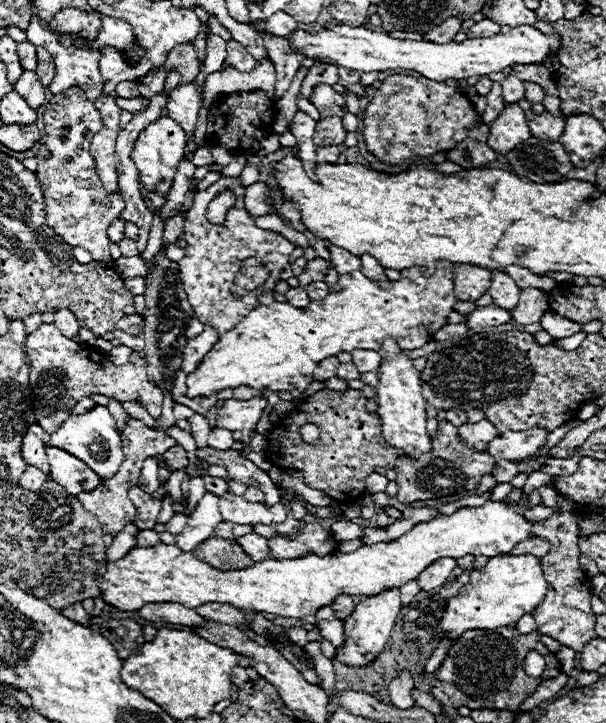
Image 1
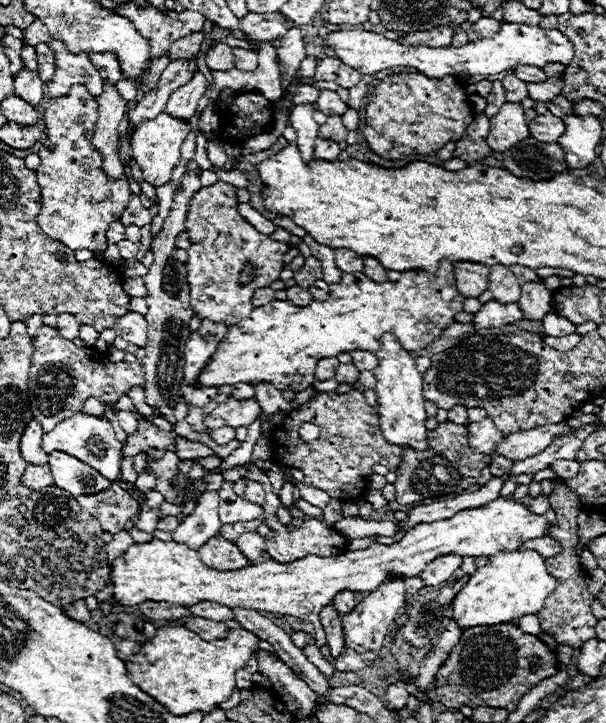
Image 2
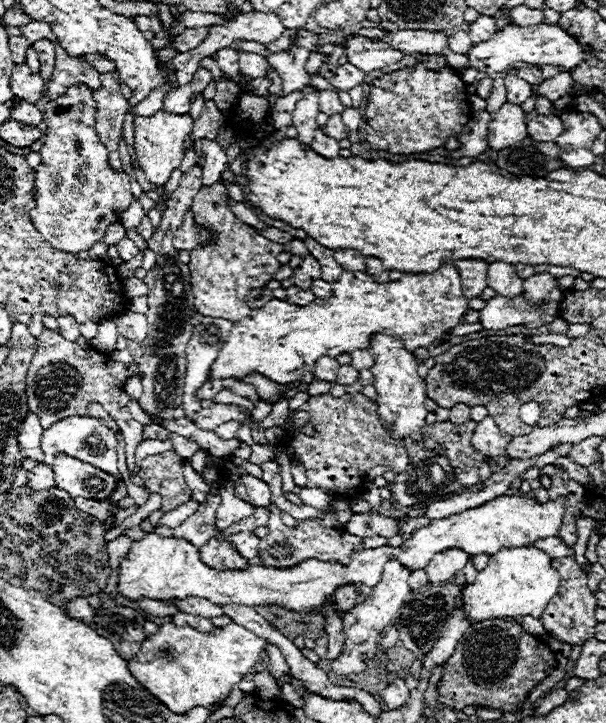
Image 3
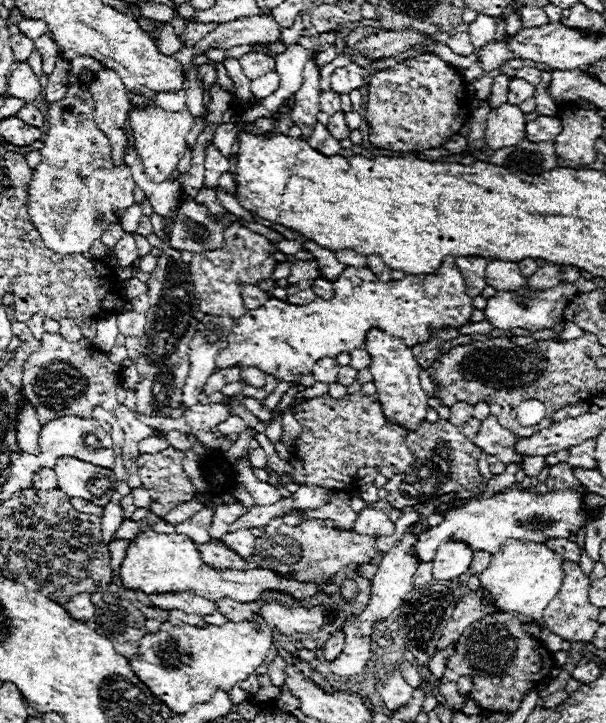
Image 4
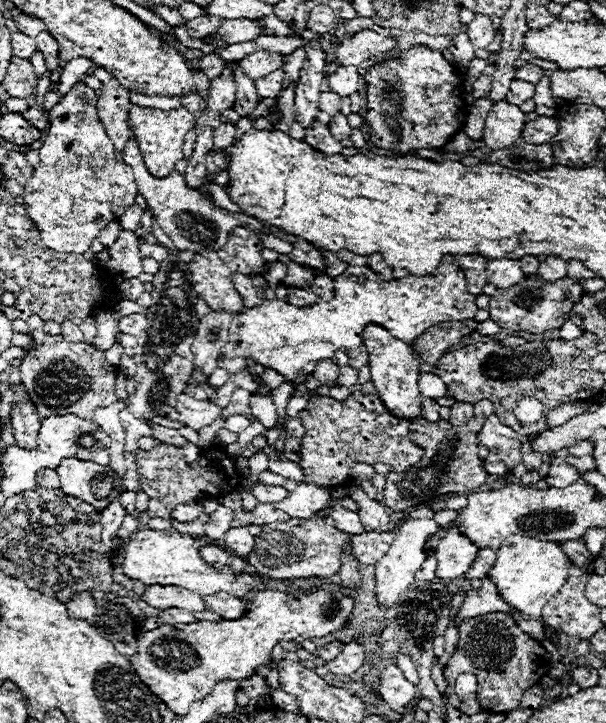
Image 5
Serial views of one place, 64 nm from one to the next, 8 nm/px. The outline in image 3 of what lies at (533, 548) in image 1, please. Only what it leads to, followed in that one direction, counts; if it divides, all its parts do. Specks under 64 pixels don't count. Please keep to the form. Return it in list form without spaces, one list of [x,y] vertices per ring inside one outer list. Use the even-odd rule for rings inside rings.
[[[556,536],[536,540],[536,542],[528,544],[528,546],[534,546],[534,548],[538,548],[538,550],[546,552],[550,558],[562,558],[564,554],[572,554],[572,556],[574,556],[574,550],[568,548],[568,546],[564,546],[564,542],[560,542],[560,538],[556,538]]]

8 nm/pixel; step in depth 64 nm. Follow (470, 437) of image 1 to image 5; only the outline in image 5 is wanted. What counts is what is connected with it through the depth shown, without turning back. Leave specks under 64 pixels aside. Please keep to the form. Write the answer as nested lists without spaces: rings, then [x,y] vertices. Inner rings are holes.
[[[494,414],[484,420],[482,430],[478,432],[478,442],[494,452],[508,468],[522,464],[520,436],[512,428],[504,426]]]

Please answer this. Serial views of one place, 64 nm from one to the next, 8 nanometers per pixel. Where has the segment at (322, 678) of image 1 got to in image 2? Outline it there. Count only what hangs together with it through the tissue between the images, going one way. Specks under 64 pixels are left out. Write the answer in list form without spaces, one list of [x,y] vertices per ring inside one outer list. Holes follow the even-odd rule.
[[[312,644],[312,646],[306,646],[304,650],[302,650],[304,654],[306,654],[306,658],[326,676],[326,680],[330,680],[332,676],[334,676],[334,666],[320,654],[320,648],[316,646],[316,644]]]

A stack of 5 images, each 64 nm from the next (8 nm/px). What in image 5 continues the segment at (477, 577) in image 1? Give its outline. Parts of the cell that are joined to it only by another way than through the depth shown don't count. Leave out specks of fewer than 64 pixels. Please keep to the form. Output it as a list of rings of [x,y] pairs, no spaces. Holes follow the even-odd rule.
[[[508,536],[506,542],[496,550],[496,562],[488,570],[488,578],[492,578],[494,586],[498,588],[498,594],[508,602],[516,612],[540,616],[544,604],[562,588],[562,584],[568,578],[568,558],[562,554],[562,550],[544,540],[534,538],[516,538]]]

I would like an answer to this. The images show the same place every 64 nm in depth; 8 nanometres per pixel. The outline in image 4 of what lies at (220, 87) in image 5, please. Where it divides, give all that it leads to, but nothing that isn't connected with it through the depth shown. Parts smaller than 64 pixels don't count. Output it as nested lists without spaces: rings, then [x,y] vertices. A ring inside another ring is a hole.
[[[216,84],[210,86],[211,99],[207,105],[208,110],[214,114],[222,114],[229,109],[232,95],[222,88],[218,88]]]

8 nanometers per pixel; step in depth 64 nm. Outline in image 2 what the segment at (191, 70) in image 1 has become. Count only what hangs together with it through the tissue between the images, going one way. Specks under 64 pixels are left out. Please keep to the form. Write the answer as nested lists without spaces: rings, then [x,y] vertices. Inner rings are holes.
[[[194,32],[186,38],[180,38],[176,40],[170,50],[168,50],[168,56],[170,60],[188,60],[192,56],[196,56],[200,52],[200,44],[204,40],[204,34],[202,32]]]

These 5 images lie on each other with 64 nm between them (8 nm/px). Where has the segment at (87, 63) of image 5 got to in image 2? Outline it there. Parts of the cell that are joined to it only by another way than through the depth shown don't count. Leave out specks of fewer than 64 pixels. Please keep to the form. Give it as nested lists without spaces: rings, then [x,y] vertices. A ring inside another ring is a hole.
[[[112,52],[90,53],[89,56],[94,66],[100,70],[100,76],[104,78],[104,82],[116,84],[118,80],[124,78],[116,54],[112,54]]]

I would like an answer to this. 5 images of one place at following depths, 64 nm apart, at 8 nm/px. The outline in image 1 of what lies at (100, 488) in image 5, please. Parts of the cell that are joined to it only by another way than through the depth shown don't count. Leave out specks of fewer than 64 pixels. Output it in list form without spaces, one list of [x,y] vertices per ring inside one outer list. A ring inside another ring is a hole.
[[[46,446],[46,456],[50,462],[52,480],[64,486],[74,496],[78,492],[88,492],[96,488],[96,484],[100,482],[100,476],[96,472],[92,472],[84,462],[62,448]]]

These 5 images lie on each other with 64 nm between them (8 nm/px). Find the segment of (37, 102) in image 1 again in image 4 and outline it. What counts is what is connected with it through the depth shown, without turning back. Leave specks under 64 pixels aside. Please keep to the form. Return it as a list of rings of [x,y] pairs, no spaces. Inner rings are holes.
[[[14,62],[8,76],[8,94],[24,102],[32,102],[40,96],[42,84],[40,78],[30,70],[26,62]]]

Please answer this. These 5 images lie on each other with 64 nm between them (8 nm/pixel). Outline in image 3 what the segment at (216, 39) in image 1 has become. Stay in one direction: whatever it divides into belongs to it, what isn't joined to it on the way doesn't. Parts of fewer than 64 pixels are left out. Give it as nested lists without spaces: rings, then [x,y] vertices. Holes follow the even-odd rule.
[[[222,48],[218,52],[212,54],[212,60],[216,60],[218,68],[224,70],[224,74],[228,74],[230,78],[234,80],[242,80],[240,76],[236,76],[240,70],[238,70],[238,52],[232,50],[232,48]]]

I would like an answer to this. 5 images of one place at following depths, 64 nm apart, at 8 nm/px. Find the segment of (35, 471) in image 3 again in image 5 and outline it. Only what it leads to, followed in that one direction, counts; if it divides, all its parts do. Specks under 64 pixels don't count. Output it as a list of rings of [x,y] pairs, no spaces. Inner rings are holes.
[[[48,468],[48,470],[40,470],[40,474],[36,474],[36,484],[42,488],[60,488],[60,478],[58,478],[56,470]]]

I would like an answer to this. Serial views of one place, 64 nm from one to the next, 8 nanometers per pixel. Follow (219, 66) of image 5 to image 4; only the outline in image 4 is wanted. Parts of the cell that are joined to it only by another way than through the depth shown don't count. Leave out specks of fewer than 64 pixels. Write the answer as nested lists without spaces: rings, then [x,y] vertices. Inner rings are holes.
[[[202,64],[202,66],[198,66],[196,68],[196,78],[204,84],[204,86],[210,86],[212,82],[216,82],[216,70],[214,70],[214,66],[212,64]]]

